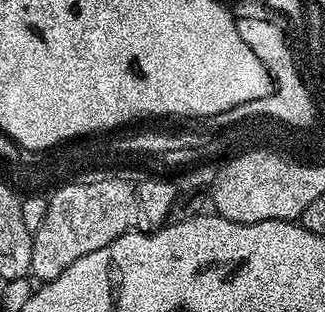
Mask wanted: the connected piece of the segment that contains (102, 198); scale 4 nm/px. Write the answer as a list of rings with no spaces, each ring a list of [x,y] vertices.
[[[135,179],[102,182],[93,186],[76,186],[63,190],[63,193],[59,193],[57,196],[51,194],[47,198],[45,220],[41,223],[41,228],[37,228],[31,235],[33,260],[31,261],[30,277],[39,278],[38,281],[44,283],[61,276],[61,272],[65,272],[65,268],[69,268],[69,264],[81,260],[81,256],[89,256],[89,252],[97,252],[101,248],[105,248],[105,244],[119,238],[119,231],[126,230],[129,226],[142,226],[148,232],[159,229],[168,221],[171,214],[170,200],[170,186]]]

